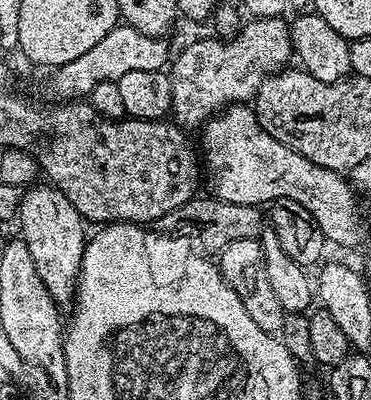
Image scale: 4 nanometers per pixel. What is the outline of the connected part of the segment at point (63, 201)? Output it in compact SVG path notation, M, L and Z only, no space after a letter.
M30 185L23 190L22 201L18 205L16 219L22 222L20 238L24 245L28 245L28 253L32 253L32 261L36 264L36 273L40 273L40 281L44 281L55 303L70 305L76 298L82 254L88 242L87 224L76 205L72 205L60 189L52 185L36 186Z

